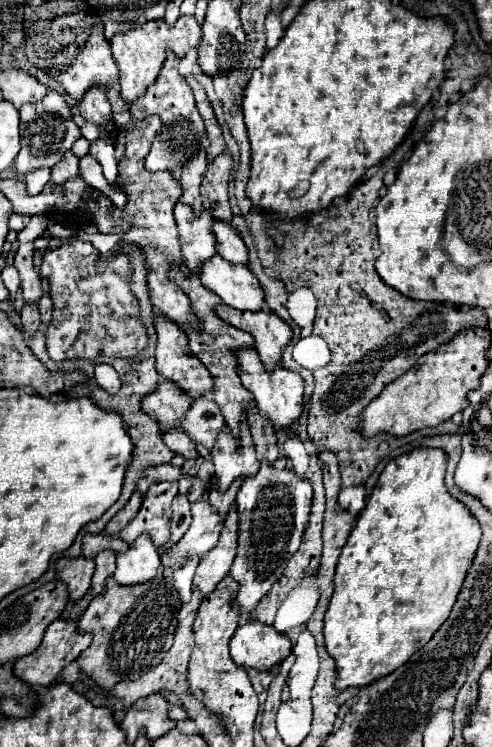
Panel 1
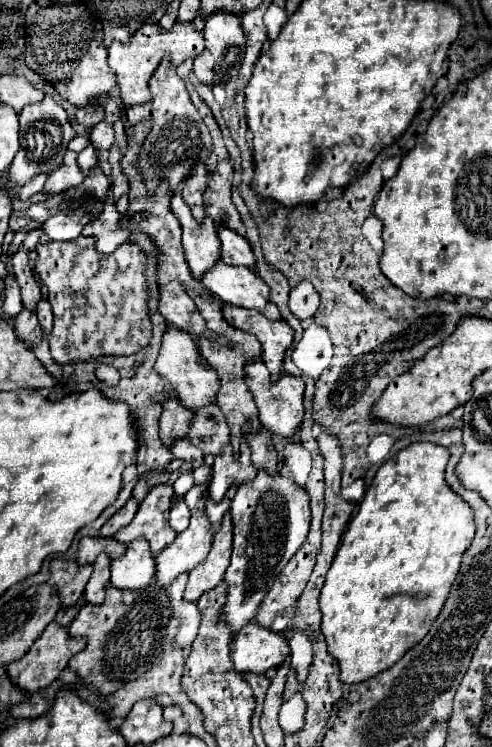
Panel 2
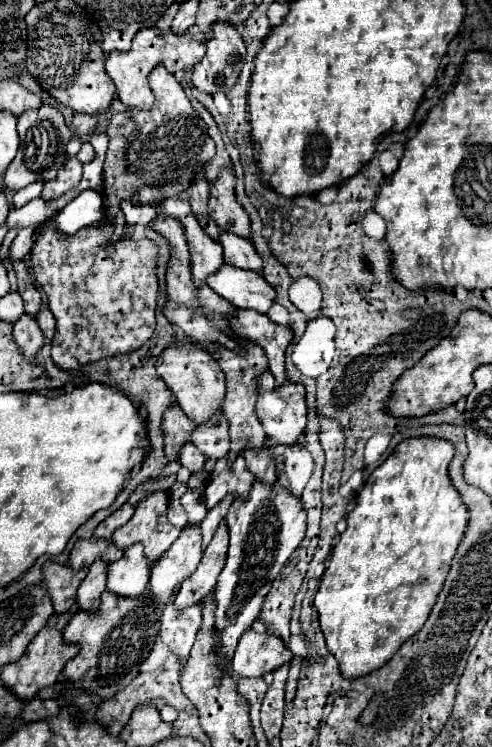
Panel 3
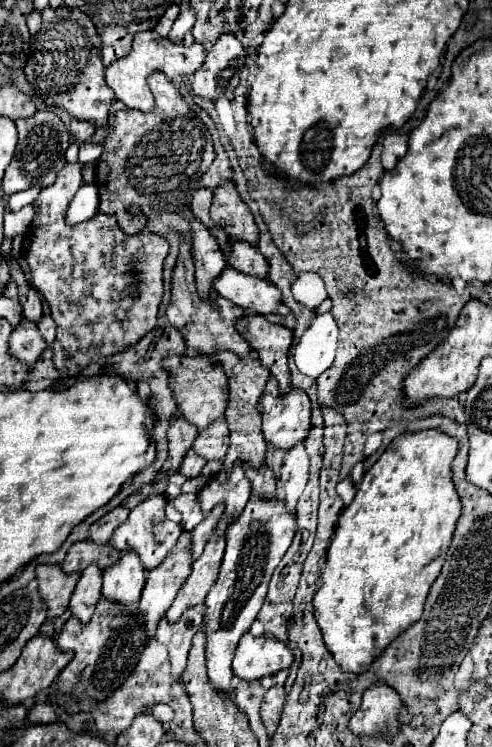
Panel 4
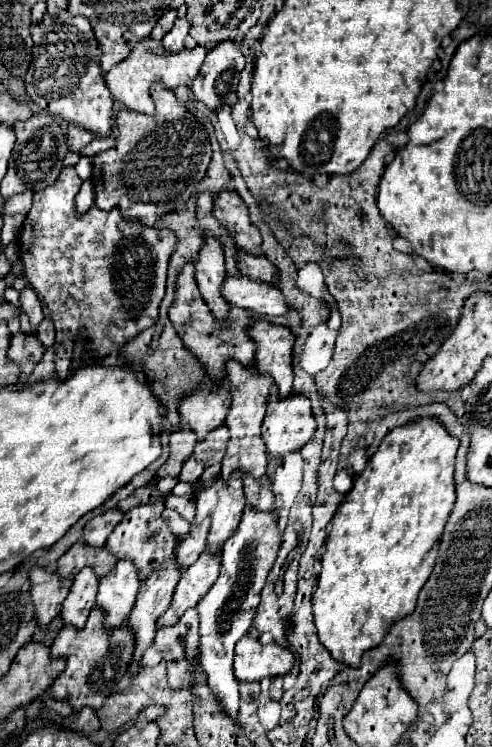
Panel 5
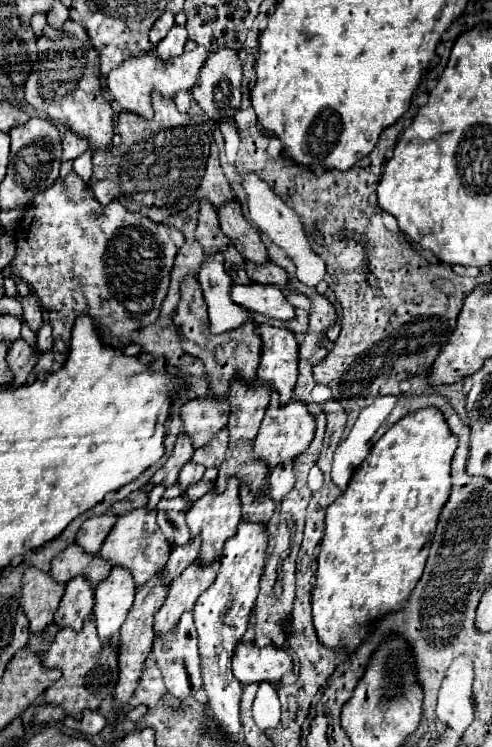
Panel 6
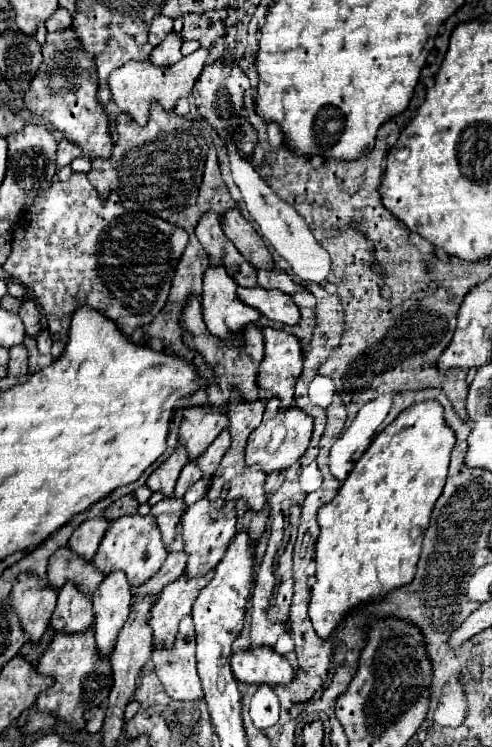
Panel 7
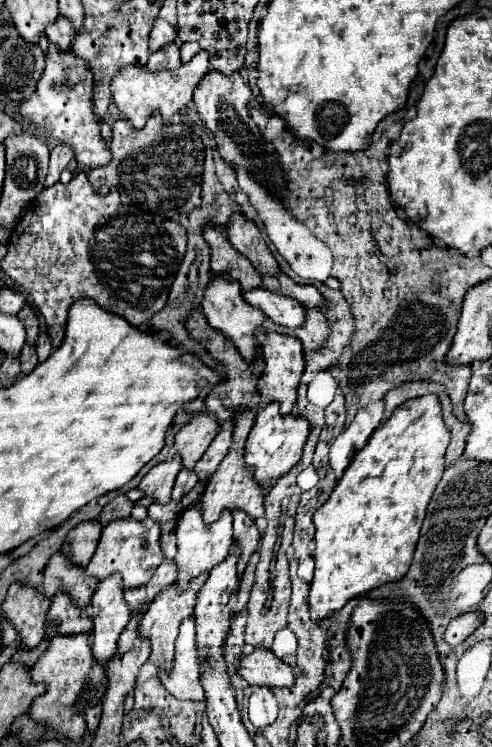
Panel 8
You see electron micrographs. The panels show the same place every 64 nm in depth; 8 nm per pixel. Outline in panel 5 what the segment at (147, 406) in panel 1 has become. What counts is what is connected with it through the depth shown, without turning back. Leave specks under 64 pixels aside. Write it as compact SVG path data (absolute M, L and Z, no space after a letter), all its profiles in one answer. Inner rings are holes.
M180 426L180 430L176 430L170 436L170 458L166 460L166 464L162 464L156 478L160 476L178 478L184 462L192 456L194 446L196 446L196 436L192 434L192 430L188 426Z

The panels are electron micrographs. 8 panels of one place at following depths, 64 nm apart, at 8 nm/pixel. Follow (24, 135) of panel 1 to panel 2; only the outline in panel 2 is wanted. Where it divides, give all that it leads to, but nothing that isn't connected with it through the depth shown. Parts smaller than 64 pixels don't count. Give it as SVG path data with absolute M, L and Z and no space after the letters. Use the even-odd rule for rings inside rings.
M46 96L40 104L26 106L20 112L20 150L8 168L8 182L24 186L38 174L52 174L62 164L64 152L68 150L66 146L74 136L76 132L72 130L64 108L52 96Z

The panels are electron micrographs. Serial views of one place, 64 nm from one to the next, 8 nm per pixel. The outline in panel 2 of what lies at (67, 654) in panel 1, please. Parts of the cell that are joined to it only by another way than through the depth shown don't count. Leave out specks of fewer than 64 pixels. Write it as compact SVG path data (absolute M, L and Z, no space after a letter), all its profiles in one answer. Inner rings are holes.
M50 622L46 626L46 630L42 632L42 636L32 644L30 652L26 656L22 656L20 660L8 664L8 678L12 680L12 684L16 684L20 690L28 692L28 694L34 694L38 692L40 688L46 688L50 686L58 676L60 672L66 668L68 660L78 654L80 650L84 650L84 644L86 640L82 638L70 638L66 628L62 628L60 624L56 622Z

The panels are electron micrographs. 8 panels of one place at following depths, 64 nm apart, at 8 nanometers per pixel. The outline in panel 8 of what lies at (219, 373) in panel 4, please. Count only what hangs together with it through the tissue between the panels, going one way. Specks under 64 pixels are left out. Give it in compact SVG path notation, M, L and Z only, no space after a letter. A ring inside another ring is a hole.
M198 414L188 424L184 424L174 436L172 452L182 454L182 468L192 470L196 460L206 452L220 426L212 414Z

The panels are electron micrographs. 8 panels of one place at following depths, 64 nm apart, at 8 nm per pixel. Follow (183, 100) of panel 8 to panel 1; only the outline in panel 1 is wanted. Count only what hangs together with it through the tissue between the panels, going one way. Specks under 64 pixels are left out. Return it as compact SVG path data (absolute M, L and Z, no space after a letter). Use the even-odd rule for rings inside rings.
M180 16L174 26L168 26L164 20L152 20L140 28L126 32L124 36L116 34L110 40L110 44L112 44L112 54L116 60L116 66L120 70L120 88L122 88L120 94L124 98L124 102L132 104L140 96L144 96L146 88L156 80L168 52L174 52L178 58L182 58L182 56L186 56L188 50L198 50L200 24L196 22L194 16Z

